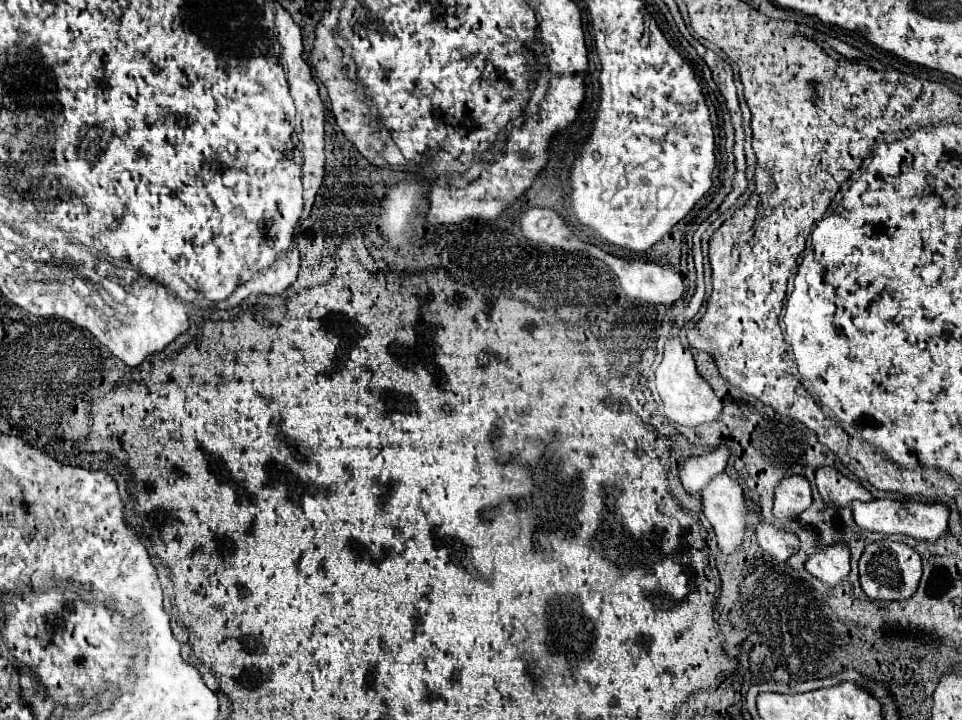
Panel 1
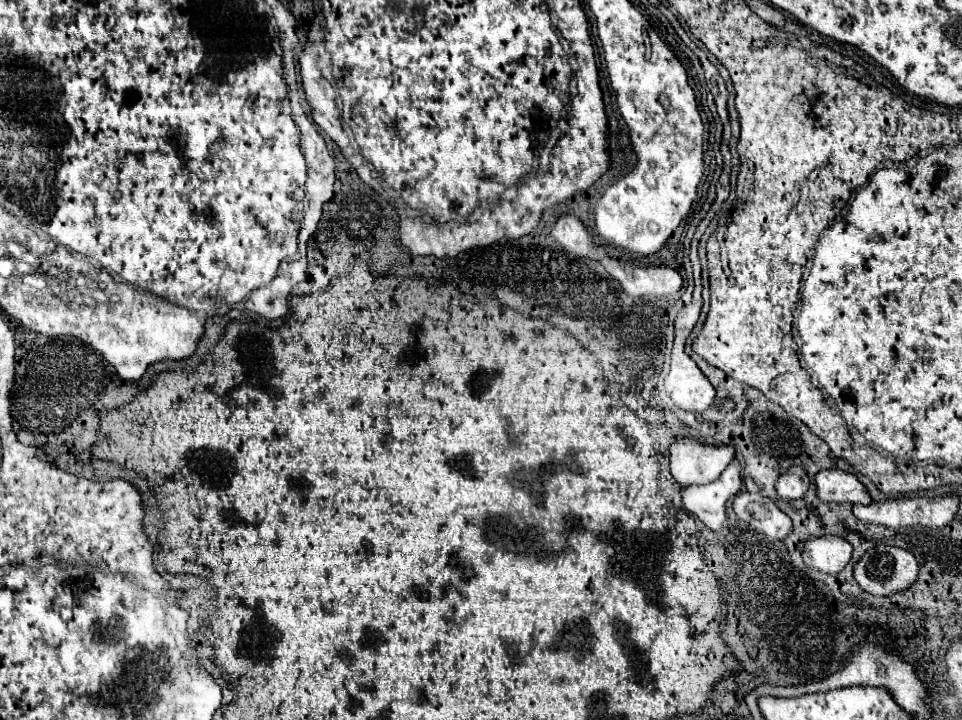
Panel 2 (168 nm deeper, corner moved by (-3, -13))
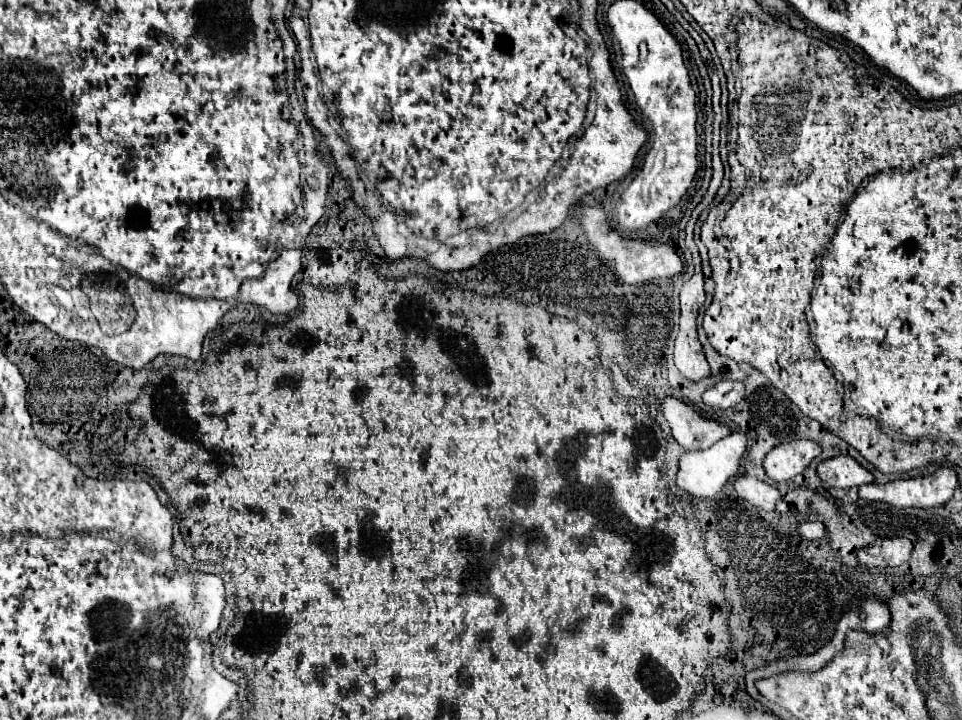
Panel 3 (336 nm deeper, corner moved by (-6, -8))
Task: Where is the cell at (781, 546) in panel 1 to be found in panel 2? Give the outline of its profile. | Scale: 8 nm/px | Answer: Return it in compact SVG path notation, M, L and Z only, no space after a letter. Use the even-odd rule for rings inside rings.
M738 494L734 498L734 512L750 528L770 536L772 540L784 540L792 530L792 520L770 498L760 494Z

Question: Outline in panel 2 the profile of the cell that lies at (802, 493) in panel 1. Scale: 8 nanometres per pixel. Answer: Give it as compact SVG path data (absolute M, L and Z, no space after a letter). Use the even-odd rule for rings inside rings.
M788 468L788 472L782 472L776 480L776 492L780 498L792 502L806 494L810 486L810 478L804 472L804 468Z

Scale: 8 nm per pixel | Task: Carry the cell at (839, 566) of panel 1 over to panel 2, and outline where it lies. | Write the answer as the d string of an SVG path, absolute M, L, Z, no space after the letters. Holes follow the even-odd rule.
M818 536L804 540L802 558L808 566L826 574L840 572L852 556L852 546L840 536Z

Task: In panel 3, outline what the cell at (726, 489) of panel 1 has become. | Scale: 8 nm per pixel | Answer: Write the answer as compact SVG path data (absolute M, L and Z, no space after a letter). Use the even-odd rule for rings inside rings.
M731 433L727 439L721 439L707 451L687 451L681 455L679 473L677 473L677 487L689 493L695 499L715 499L725 483L739 473L741 457L747 449L747 439L743 433Z

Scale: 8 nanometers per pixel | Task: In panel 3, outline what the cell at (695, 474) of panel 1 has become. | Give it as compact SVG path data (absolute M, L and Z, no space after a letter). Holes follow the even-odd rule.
M673 397L665 399L663 413L671 425L675 441L685 451L703 451L731 433L725 425L703 419L691 405Z

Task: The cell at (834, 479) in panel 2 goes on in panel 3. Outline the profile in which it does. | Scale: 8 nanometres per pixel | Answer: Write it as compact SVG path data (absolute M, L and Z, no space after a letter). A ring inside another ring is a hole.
M845 455L821 461L817 465L817 475L827 487L837 489L849 489L873 483L873 475L867 469L863 469L855 459Z

